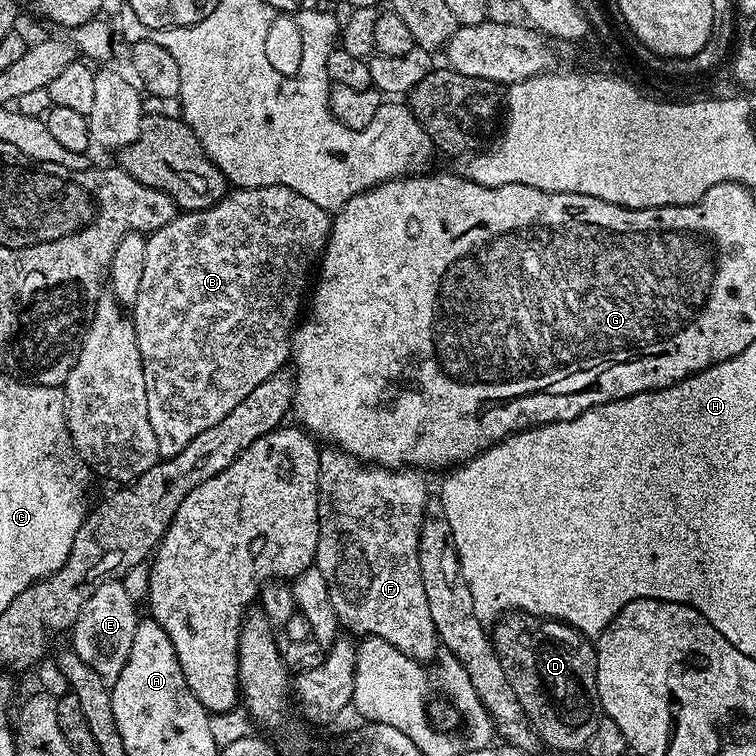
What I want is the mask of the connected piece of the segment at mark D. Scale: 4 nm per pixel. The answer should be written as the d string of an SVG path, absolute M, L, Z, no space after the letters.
M509 612L501 616L495 621L490 635L498 662L502 662L502 670L506 670L506 678L510 678L510 686L514 686L514 694L518 694L518 702L522 702L522 710L527 714L533 730L540 735L541 745L545 749L553 748L556 752L587 749L590 734L594 734L602 715L593 641L569 624L543 616L532 616L528 612Z

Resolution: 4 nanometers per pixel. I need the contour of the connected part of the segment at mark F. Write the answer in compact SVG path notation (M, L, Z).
M335 446L325 447L320 453L320 529L314 567L322 570L322 578L330 586L330 606L334 606L341 629L348 631L349 628L356 638L377 636L393 644L410 660L428 662L438 649L438 641L418 560L420 527L430 499L430 493L424 489L424 476L420 470L382 468L379 464L357 460Z

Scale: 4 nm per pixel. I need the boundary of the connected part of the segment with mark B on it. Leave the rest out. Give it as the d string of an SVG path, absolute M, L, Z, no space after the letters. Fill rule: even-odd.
M258 186L257 188L236 188L229 191L227 196L223 196L218 203L206 210L198 210L197 212L181 211L169 224L162 226L158 231L151 233L147 237L146 266L142 270L142 282L138 285L138 298L135 304L131 305L130 315L132 317L132 325L136 331L138 350L142 354L142 370L146 378L146 410L150 414L150 426L154 426L154 438L158 438L158 450L161 457L167 458L178 454L188 445L190 438L198 438L198 434L202 434L202 430L210 430L210 426L214 426L214 422L222 422L222 418L226 418L226 414L230 414L230 410L234 410L234 406L238 406L238 402L242 402L242 398L246 398L246 394L250 394L250 390L254 390L254 386L266 382L266 378L270 378L274 373L281 371L289 363L292 333L301 319L302 309L306 304L306 293L310 288L310 280L308 284L308 271L311 268L313 271L317 267L320 257L324 255L324 248L328 244L328 235L330 233L332 233L332 216L322 206L310 202L310 198L306 198L302 194L295 192L293 188L287 188L286 186Z

